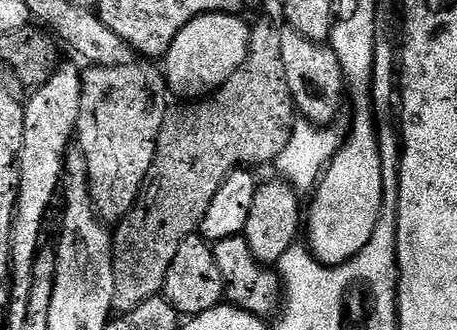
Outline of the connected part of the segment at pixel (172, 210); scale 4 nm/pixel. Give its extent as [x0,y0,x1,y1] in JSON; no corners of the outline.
[113,22,296,313]

